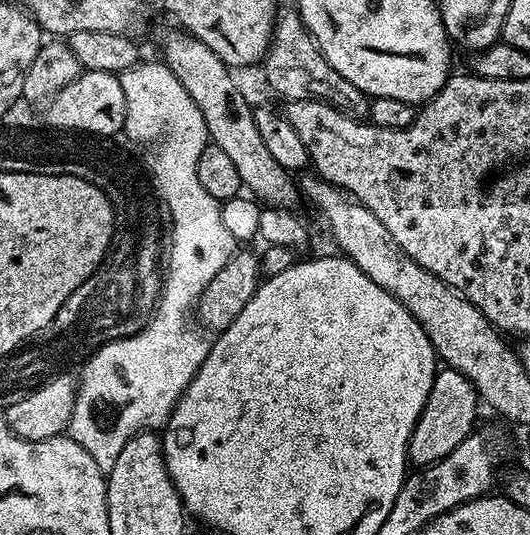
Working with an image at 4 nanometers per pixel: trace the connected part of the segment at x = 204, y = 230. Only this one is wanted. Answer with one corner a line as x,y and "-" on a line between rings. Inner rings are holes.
162,60
146,61
118,74
121,91
125,91
125,123
122,132
128,133
139,145
151,145
154,141
157,143
155,162
151,169
159,180
158,196
166,212
167,209
171,212
171,250
165,253
167,273
165,269
161,277
161,296
153,316
142,329
114,341
103,341
97,355
87,359
81,369
83,374
77,377
73,415
66,432
78,445
85,447
89,455
93,455
93,463
97,463
104,475
111,470
113,463
117,463
121,447
125,447
133,434
159,431
166,426
175,404
197,375
201,363
205,363
209,341
203,338
204,330
198,324
191,325
193,310
198,306
205,287
209,287
209,279
213,279
213,275
217,275
217,271
221,271
221,267
225,267
225,263
229,263
229,259
237,252
236,239
221,219
220,201
209,195
209,191
201,187
201,179
197,179
197,159
209,144
205,119
201,111
197,111
197,103
189,99
189,91
181,87
177,75
173,75
173,71
169,71

